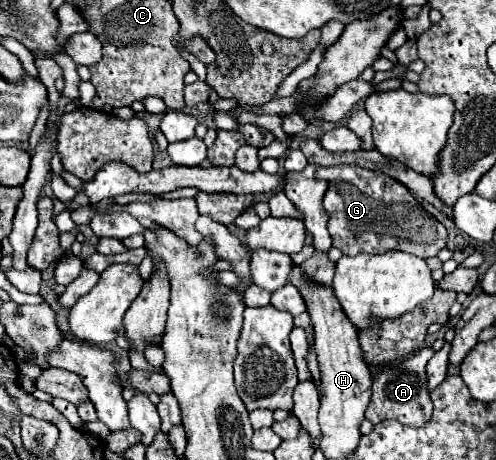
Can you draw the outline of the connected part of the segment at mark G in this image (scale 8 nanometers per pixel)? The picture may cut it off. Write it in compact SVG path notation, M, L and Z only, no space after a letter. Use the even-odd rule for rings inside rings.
M359 165L319 167L319 179L329 183L323 205L329 213L329 233L333 247L345 255L385 253L391 249L407 251L417 257L435 257L447 245L447 229L411 197L409 189L399 181L379 171L369 171Z

